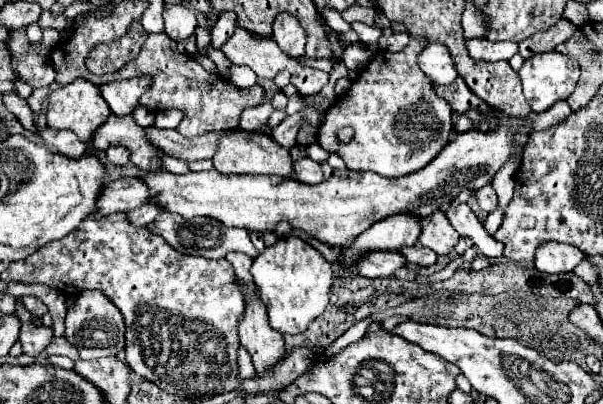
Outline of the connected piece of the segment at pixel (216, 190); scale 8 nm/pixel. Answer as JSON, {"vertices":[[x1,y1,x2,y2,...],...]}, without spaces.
{"vertices":[[500,126,500,130,488,132,488,134,476,132,476,130,456,134,440,150,440,154,436,158,432,158,430,164,426,164,422,170,418,170,414,174,408,174,406,178,382,178,380,174,364,172,360,182,356,182,352,178,332,176,330,180,324,180,324,182,314,184,314,186,306,186,306,184,300,184,298,180,286,180,286,178,278,178,278,176,230,176,230,178,220,178,220,174,216,170,186,172,182,176,170,174,170,172,152,172,152,174,144,174,140,178,150,190,150,200,154,198,154,202,158,206,162,206,166,212,180,214,182,218,208,216,208,218,214,218,214,220,218,220,226,226,238,226,238,228,246,228,250,232,252,230,272,232,278,222,288,220,292,228,304,230,312,238,322,238,322,242,330,242,330,246,334,246,334,250,336,250,336,248,344,248,352,238,356,238,358,234,362,234,366,228,370,228,374,222,378,222,382,218,388,218,388,216,398,214,398,212,410,212,410,214,416,214,420,218,428,218,432,212,446,206,446,202,452,202,452,198,456,198,464,188,478,190,486,184,490,184,494,174,508,160,516,130,518,128]]}

